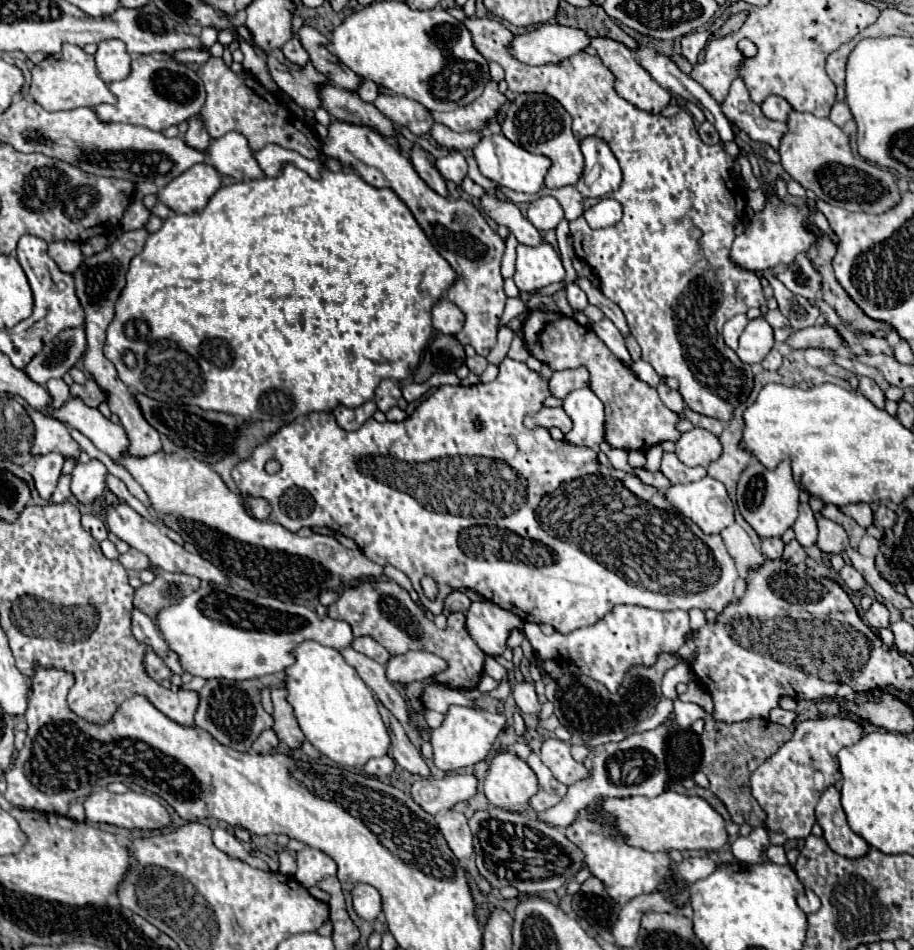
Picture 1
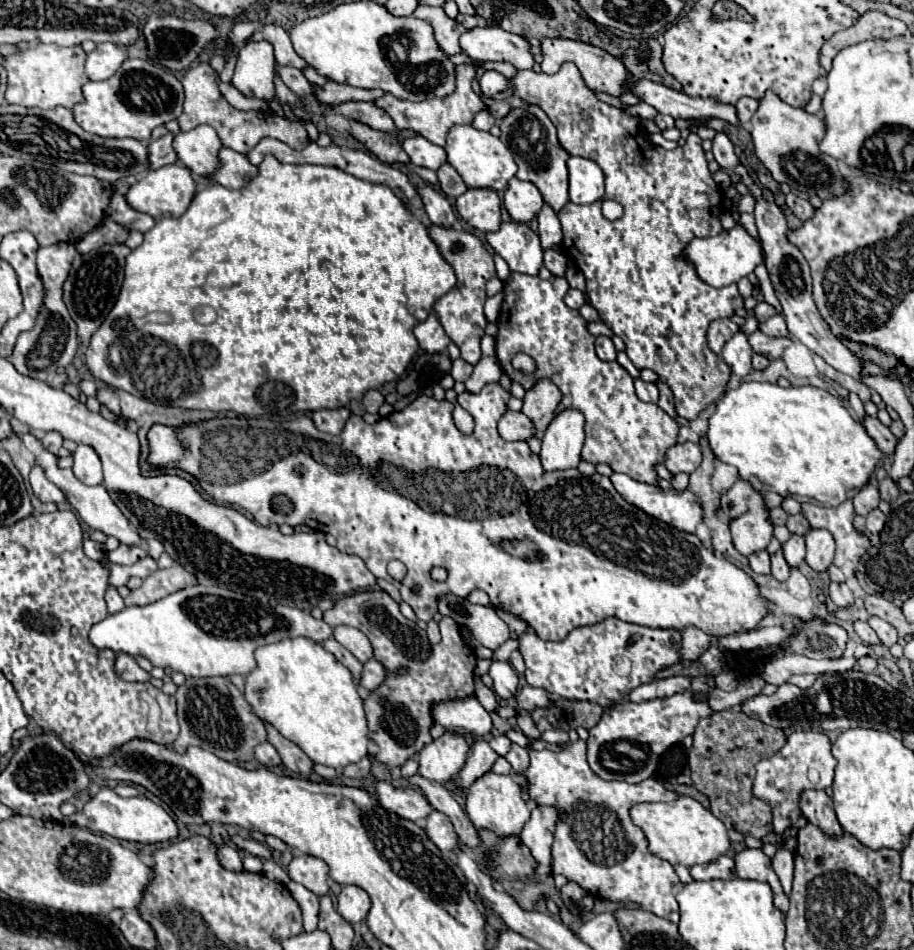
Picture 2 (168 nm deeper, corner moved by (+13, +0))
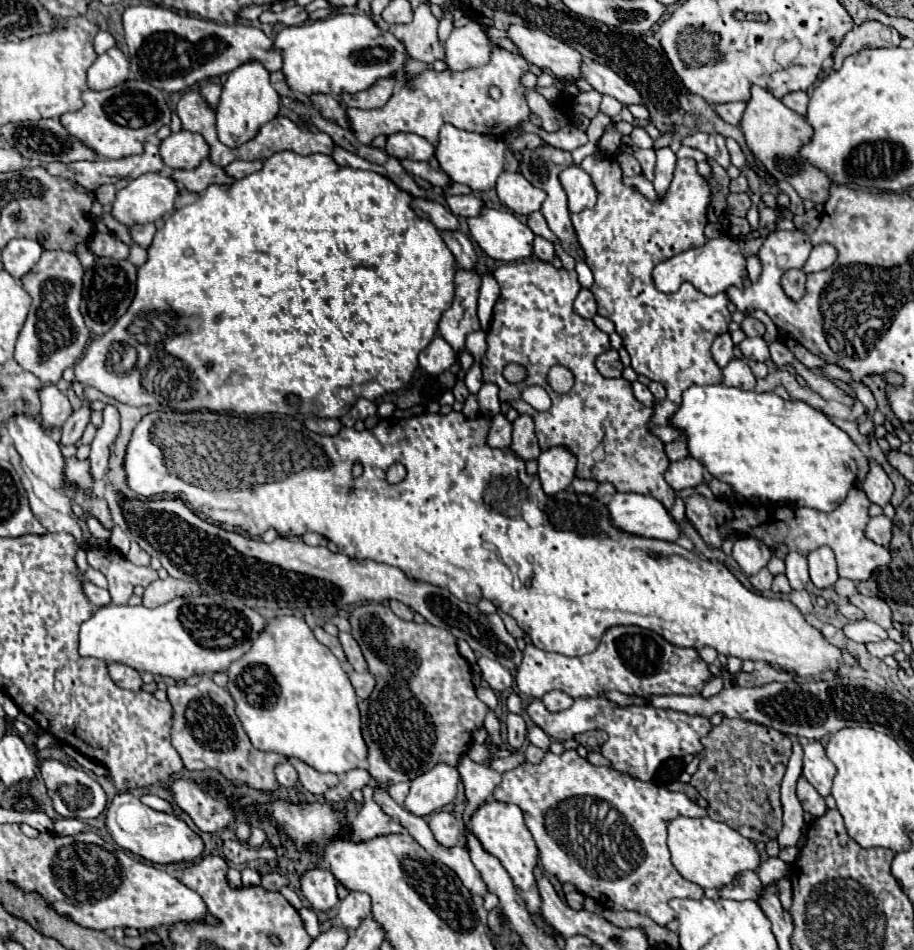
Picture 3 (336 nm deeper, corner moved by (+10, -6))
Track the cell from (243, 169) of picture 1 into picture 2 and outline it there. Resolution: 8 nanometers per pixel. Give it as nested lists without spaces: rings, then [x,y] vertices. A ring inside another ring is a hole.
[[[195,126],[193,130],[187,130],[187,132],[179,132],[173,140],[173,150],[177,154],[177,160],[183,162],[183,166],[191,172],[191,174],[197,174],[197,176],[207,176],[211,172],[215,172],[219,168],[219,150],[221,150],[221,140],[217,138],[215,130],[211,126]]]

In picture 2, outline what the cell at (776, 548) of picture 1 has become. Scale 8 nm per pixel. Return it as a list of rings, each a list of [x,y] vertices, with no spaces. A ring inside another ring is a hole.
[[[761,550],[761,552],[755,552],[749,556],[749,566],[755,574],[769,574],[771,566],[769,566],[769,554],[767,550]]]

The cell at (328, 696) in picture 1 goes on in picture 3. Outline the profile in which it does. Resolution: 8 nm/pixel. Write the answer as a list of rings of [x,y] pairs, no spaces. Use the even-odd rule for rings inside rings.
[[[282,616],[268,622],[260,640],[228,670],[228,690],[236,700],[236,714],[260,750],[274,750],[284,756],[296,756],[318,772],[344,774],[360,768],[368,760],[368,746],[360,730],[358,696],[338,658],[320,644],[304,620]],[[248,666],[266,666],[278,684],[278,696],[272,706],[256,706],[246,700],[236,678]]]

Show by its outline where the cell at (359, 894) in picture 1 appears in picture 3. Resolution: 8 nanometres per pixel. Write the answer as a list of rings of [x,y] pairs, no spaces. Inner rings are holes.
[[[348,892],[348,896],[340,902],[338,920],[344,928],[356,930],[364,918],[370,916],[370,896],[364,892]]]

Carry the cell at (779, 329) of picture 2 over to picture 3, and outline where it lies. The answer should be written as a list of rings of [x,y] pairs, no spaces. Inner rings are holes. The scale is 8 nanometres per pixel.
[[[774,340],[770,342],[770,354],[772,354],[772,360],[782,366],[782,364],[792,364],[794,362],[794,354],[788,350],[788,346],[780,340]]]

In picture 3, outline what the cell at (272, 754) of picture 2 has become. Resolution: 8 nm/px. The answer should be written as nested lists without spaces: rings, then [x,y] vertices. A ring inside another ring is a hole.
[[[288,762],[278,764],[278,766],[274,768],[274,774],[276,774],[276,780],[278,780],[282,786],[286,786],[286,788],[292,788],[292,786],[298,782],[298,776],[296,776],[294,766],[288,764]]]

